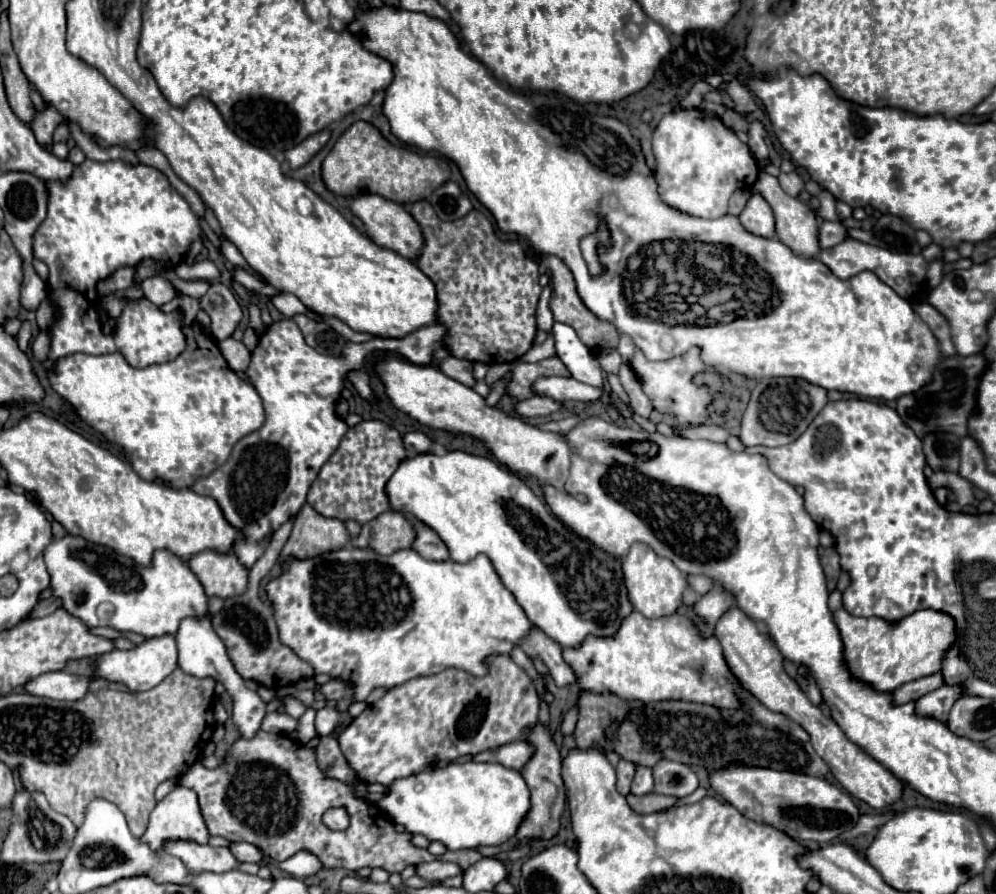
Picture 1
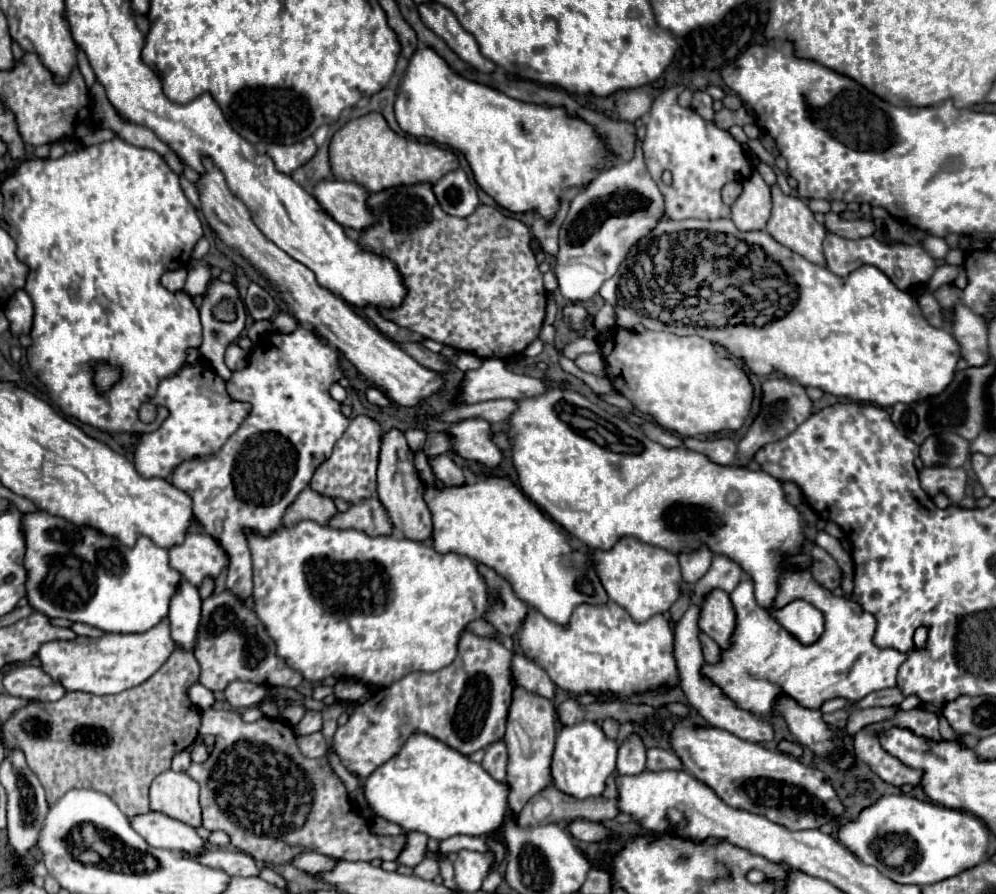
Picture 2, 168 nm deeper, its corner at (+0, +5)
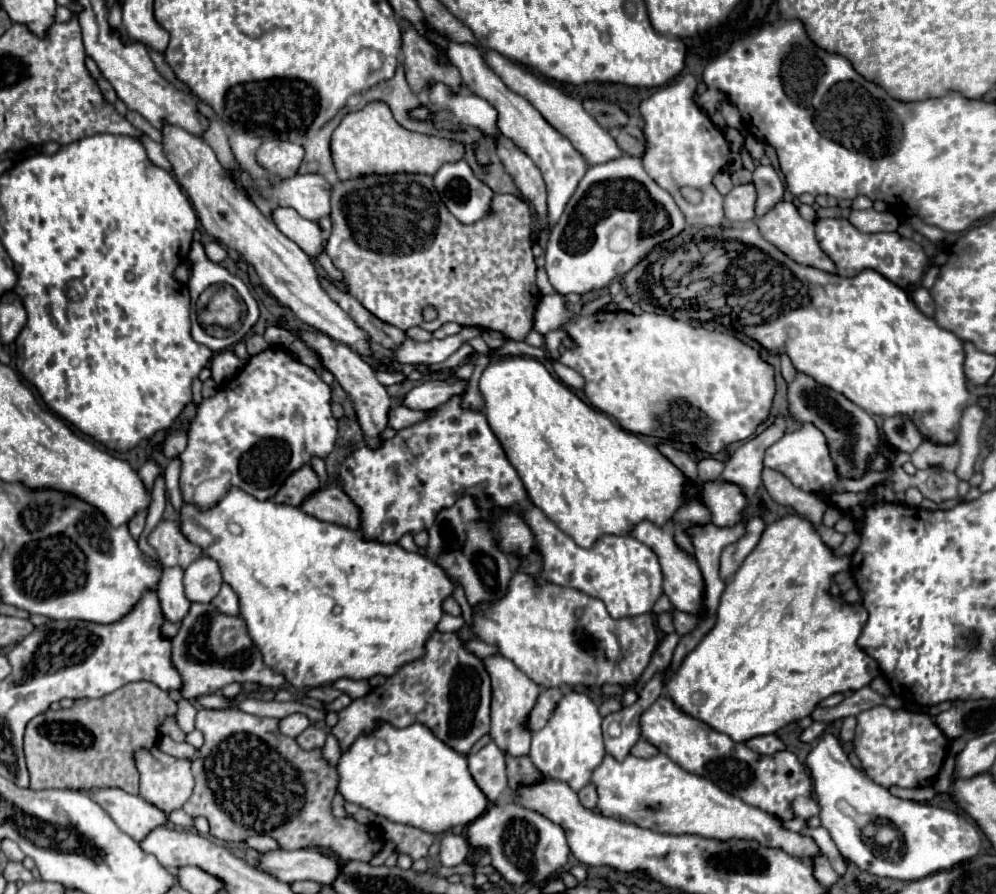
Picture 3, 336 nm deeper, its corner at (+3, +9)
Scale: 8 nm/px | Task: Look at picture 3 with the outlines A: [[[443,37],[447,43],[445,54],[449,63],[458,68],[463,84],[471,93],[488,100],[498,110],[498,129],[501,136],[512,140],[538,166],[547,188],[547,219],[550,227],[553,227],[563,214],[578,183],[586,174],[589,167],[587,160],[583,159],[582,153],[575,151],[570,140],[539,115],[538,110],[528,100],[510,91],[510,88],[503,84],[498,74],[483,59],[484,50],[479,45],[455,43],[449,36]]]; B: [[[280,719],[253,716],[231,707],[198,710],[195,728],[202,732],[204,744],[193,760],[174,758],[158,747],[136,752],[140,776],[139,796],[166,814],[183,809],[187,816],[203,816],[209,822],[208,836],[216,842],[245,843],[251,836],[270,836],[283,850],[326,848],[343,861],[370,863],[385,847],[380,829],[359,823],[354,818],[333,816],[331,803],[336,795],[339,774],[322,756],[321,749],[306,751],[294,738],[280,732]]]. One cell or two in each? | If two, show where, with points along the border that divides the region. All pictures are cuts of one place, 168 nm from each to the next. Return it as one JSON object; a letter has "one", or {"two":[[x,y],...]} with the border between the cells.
{"A":"one","B":{"two":[[191,761],[190,771],[193,776],[194,785],[189,797],[182,806],[183,808]]}}

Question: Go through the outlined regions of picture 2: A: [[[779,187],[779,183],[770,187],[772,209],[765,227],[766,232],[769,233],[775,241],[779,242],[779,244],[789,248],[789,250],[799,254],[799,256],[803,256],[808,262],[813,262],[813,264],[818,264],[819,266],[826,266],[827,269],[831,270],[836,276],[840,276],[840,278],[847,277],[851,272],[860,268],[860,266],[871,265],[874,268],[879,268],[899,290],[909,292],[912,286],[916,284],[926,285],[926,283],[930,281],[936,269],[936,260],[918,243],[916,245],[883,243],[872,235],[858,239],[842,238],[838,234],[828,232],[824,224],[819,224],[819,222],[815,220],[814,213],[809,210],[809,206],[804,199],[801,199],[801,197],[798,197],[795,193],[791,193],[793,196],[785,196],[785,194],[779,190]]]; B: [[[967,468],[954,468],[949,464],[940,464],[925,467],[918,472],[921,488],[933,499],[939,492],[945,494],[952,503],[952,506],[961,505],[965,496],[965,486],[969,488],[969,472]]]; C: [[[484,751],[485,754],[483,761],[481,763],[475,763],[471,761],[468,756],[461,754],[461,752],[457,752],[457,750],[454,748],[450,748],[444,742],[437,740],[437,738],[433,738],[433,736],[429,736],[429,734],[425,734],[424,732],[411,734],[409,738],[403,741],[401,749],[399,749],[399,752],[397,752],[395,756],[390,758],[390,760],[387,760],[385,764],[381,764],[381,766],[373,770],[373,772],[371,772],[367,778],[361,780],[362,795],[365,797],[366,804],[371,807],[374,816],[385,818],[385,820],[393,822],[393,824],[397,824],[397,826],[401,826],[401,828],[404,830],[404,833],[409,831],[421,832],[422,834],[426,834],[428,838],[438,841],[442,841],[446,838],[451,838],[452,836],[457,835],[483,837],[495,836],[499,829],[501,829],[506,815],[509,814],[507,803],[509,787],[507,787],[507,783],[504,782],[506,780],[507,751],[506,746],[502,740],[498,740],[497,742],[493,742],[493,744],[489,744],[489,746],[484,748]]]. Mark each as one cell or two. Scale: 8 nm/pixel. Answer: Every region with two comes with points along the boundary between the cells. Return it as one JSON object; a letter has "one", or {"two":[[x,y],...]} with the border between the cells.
{"A":{"two":[[828,232],[823,238],[821,245],[826,265]]},"B":"one","C":{"two":[[480,763],[495,780],[503,781]]}}

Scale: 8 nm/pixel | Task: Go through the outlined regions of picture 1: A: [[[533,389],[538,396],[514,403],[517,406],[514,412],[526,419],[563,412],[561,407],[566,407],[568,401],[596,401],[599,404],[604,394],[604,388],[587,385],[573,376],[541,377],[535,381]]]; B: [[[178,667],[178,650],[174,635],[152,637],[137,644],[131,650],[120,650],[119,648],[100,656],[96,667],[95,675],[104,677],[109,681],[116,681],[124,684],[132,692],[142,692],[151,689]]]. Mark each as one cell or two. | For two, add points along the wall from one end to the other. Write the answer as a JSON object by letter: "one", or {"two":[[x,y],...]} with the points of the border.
{"A":{"two":[[538,396],[551,396],[565,404]]},"B":"one"}

